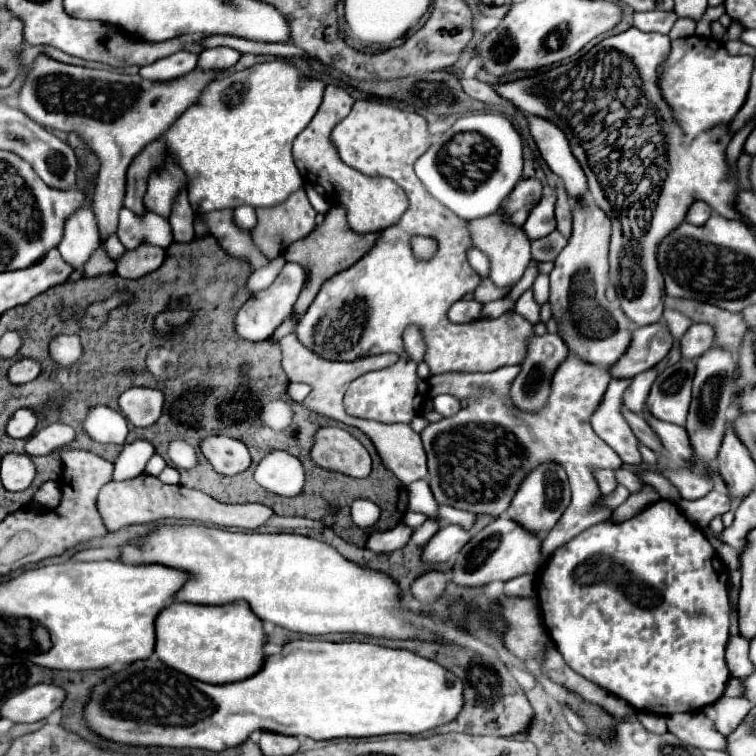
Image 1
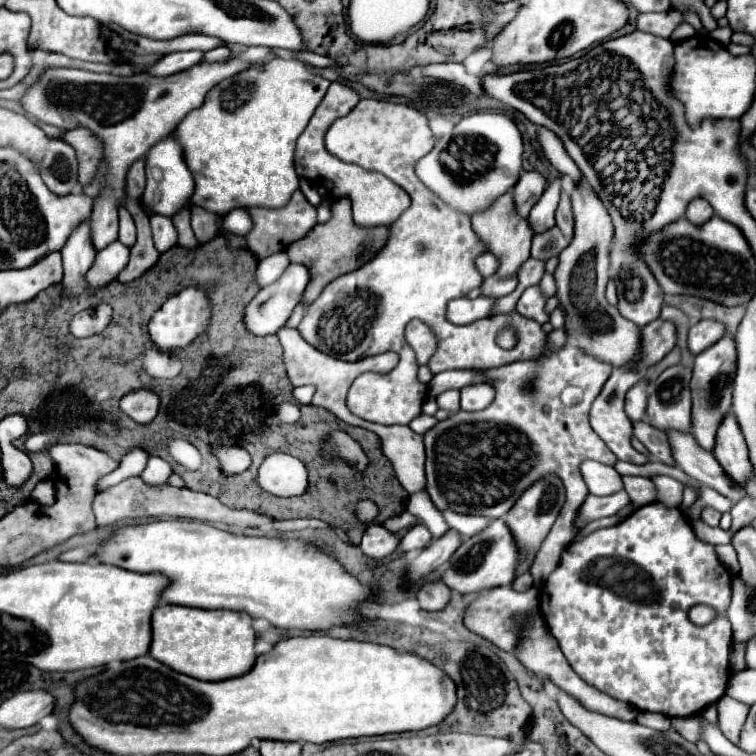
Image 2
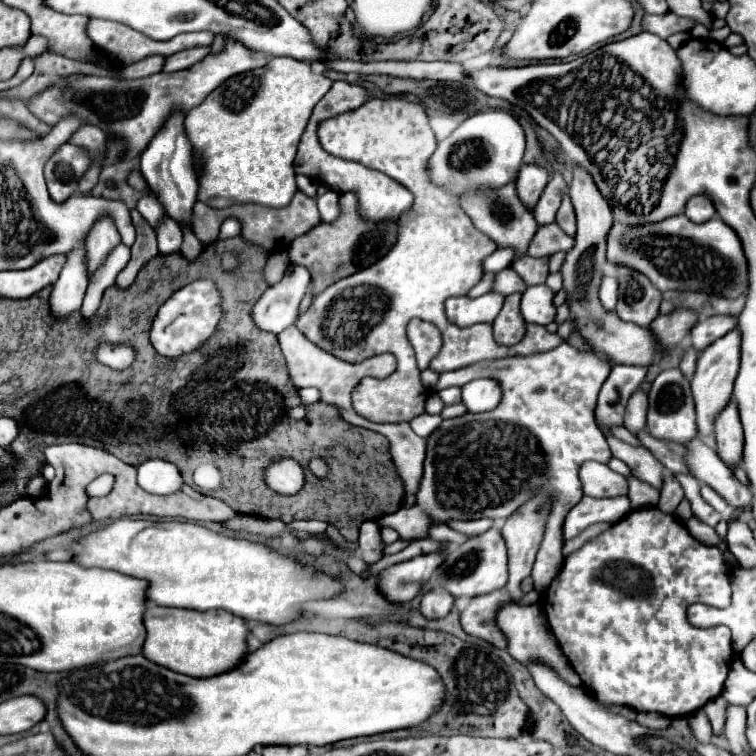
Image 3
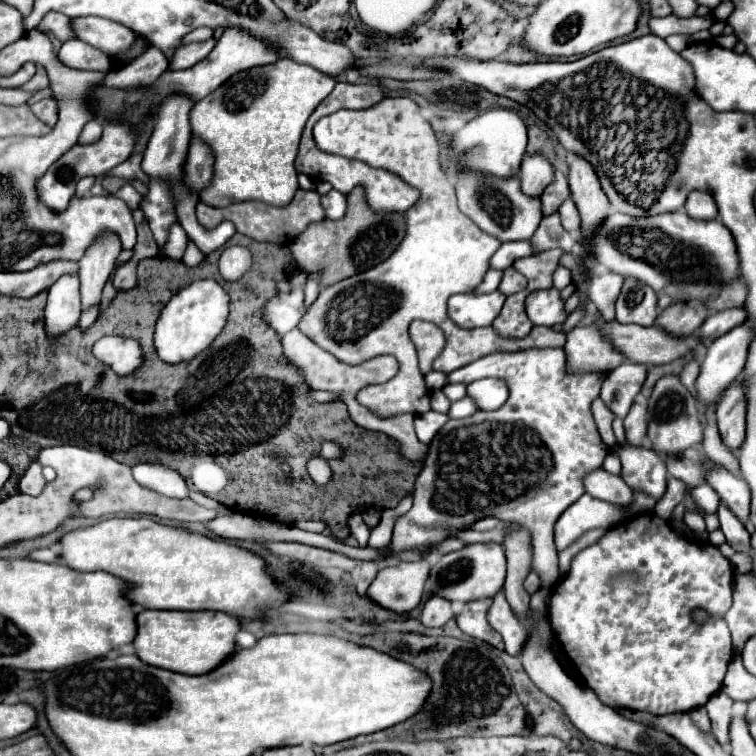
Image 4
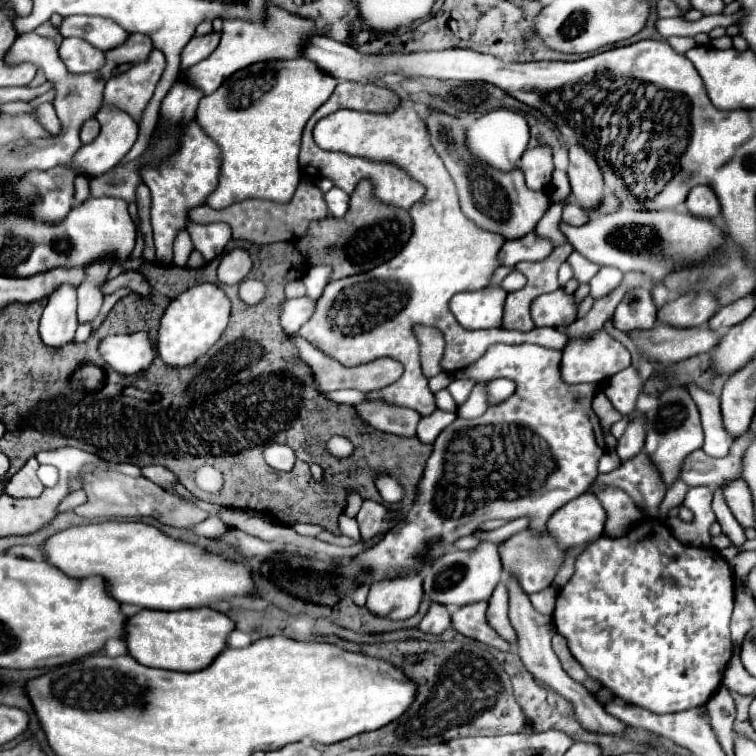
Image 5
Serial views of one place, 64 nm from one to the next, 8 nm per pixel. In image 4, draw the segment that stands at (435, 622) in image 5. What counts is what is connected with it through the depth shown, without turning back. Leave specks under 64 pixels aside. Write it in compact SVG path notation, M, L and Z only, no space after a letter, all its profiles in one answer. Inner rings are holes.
M432 596L424 610L422 610L422 616L420 616L420 622L428 628L440 628L444 626L448 620L452 620L454 614L452 614L452 608L450 608L450 602L448 600L442 600L438 596Z

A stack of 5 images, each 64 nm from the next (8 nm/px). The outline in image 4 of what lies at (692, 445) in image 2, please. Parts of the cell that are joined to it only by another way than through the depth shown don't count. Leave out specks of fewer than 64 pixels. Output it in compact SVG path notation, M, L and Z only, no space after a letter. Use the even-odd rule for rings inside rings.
M714 468L714 472L710 472L708 484L718 492L722 504L726 504L742 522L748 520L748 516L750 516L750 488L742 478L732 476L724 468Z

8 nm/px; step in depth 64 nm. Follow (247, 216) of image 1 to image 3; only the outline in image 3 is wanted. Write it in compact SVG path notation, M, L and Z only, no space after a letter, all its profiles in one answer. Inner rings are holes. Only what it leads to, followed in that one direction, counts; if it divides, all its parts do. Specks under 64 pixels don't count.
M226 218L226 220L222 222L222 226L220 226L220 234L218 234L216 240L234 238L234 236L238 236L238 234L240 234L240 224L238 224L238 220L234 220L234 218Z

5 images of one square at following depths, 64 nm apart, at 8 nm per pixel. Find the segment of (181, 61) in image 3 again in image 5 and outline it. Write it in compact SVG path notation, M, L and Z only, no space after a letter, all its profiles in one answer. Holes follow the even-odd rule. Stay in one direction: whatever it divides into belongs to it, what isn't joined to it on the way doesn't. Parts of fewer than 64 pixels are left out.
M210 32L206 36L194 36L182 50L182 66L180 68L186 70L186 68L202 62L216 50L218 44L220 44L220 32Z

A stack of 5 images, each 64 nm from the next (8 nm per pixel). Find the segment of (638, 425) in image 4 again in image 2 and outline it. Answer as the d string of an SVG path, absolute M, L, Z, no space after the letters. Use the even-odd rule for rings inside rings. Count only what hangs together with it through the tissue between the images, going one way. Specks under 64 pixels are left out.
M640 380L640 382L626 394L626 416L630 418L630 422L640 422L640 420L644 420L646 400L648 400L646 388L648 388L646 380Z

